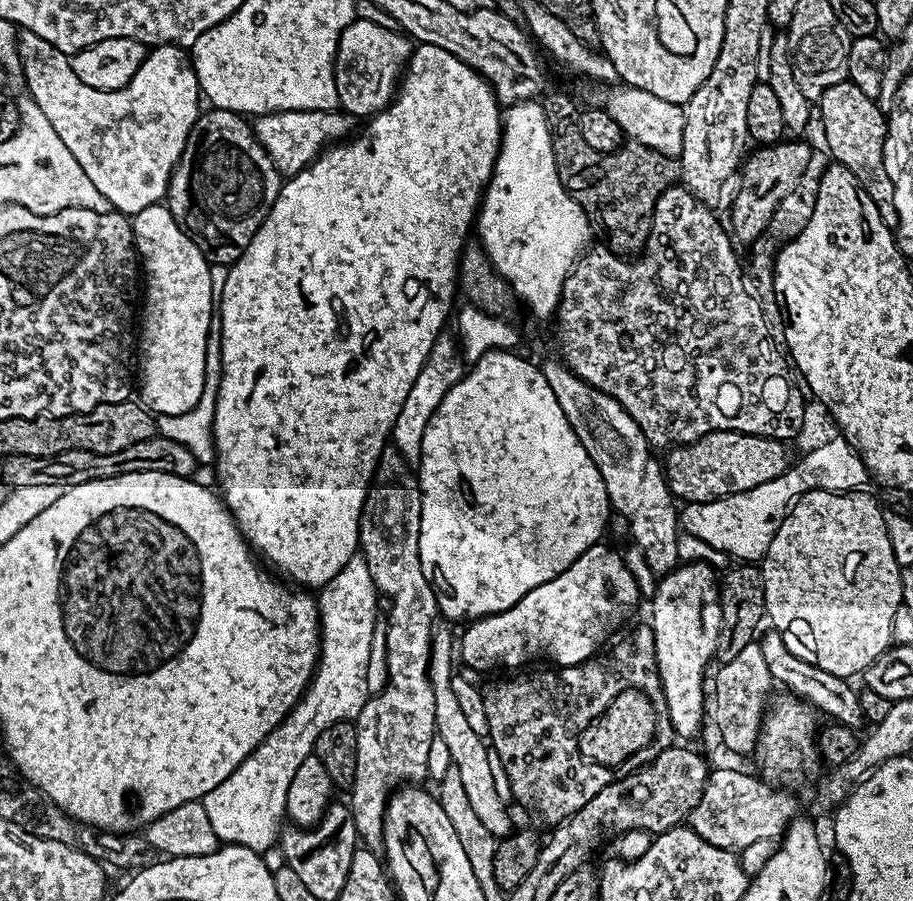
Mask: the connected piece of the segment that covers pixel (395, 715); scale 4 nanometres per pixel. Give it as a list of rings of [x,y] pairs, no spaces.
[[[395,446],[385,448],[380,456],[380,462],[376,466],[376,473],[372,475],[372,484],[368,488],[368,497],[362,510],[360,519],[360,546],[359,551],[364,557],[366,566],[370,566],[370,578],[374,578],[374,586],[381,597],[388,599],[388,624],[383,625],[386,634],[386,666],[388,667],[388,683],[382,691],[369,695],[368,700],[362,706],[359,716],[354,723],[356,726],[356,777],[352,779],[350,791],[352,800],[350,807],[352,817],[356,823],[356,836],[362,841],[363,847],[373,850],[383,849],[384,846],[384,811],[388,809],[388,801],[397,786],[416,786],[428,776],[428,763],[432,760],[432,743],[437,743],[436,719],[434,718],[434,690],[428,677],[428,655],[432,649],[432,630],[438,620],[438,609],[436,607],[436,595],[432,589],[432,583],[422,574],[422,562],[418,550],[418,538],[420,537],[420,519],[422,518],[422,498],[420,497],[420,481],[413,465],[405,460],[404,456]]]

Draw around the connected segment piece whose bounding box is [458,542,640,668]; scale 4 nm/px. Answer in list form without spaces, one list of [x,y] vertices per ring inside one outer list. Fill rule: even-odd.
[[[601,542],[590,546],[590,550],[586,550],[586,554],[582,554],[575,562],[566,570],[562,570],[562,574],[558,574],[558,578],[554,578],[550,582],[546,582],[542,586],[538,586],[534,590],[530,590],[530,594],[526,594],[526,598],[522,598],[514,606],[510,606],[510,610],[499,612],[493,616],[483,616],[481,620],[473,620],[467,625],[468,628],[464,633],[458,636],[458,656],[465,660],[472,668],[520,668],[527,660],[536,660],[539,656],[549,656],[553,660],[553,665],[560,668],[573,668],[575,664],[584,664],[593,656],[597,655],[609,643],[608,635],[631,614],[636,608],[636,603],[640,600],[640,588],[636,585],[636,576],[628,569],[628,564],[611,548],[607,542]]]

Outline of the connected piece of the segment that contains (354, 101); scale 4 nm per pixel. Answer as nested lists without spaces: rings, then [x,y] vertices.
[[[359,18],[353,20],[340,35],[336,51],[336,85],[340,108],[352,118],[371,118],[388,107],[398,91],[413,51],[413,41],[396,28]]]

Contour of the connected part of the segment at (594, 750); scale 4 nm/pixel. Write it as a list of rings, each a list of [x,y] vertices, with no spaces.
[[[628,688],[611,702],[607,710],[577,736],[577,753],[587,763],[599,764],[604,768],[618,768],[638,750],[651,743],[658,732],[656,712],[649,696],[645,691]]]

